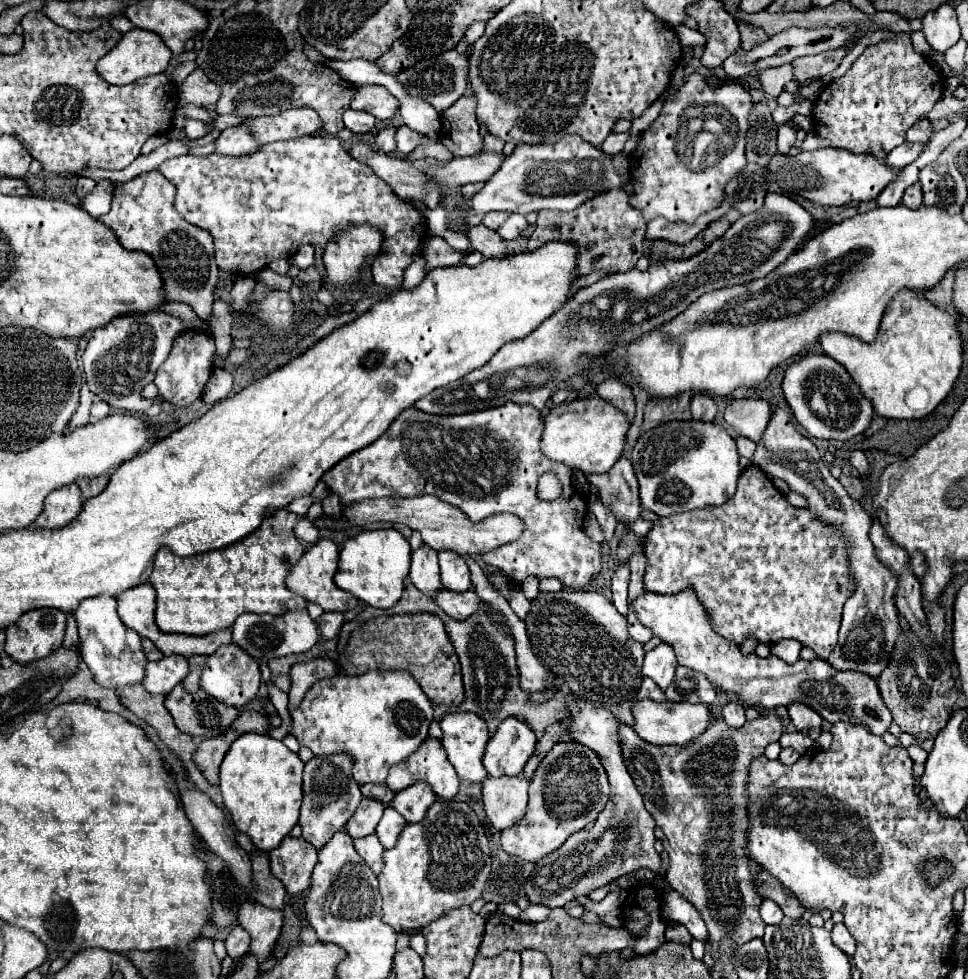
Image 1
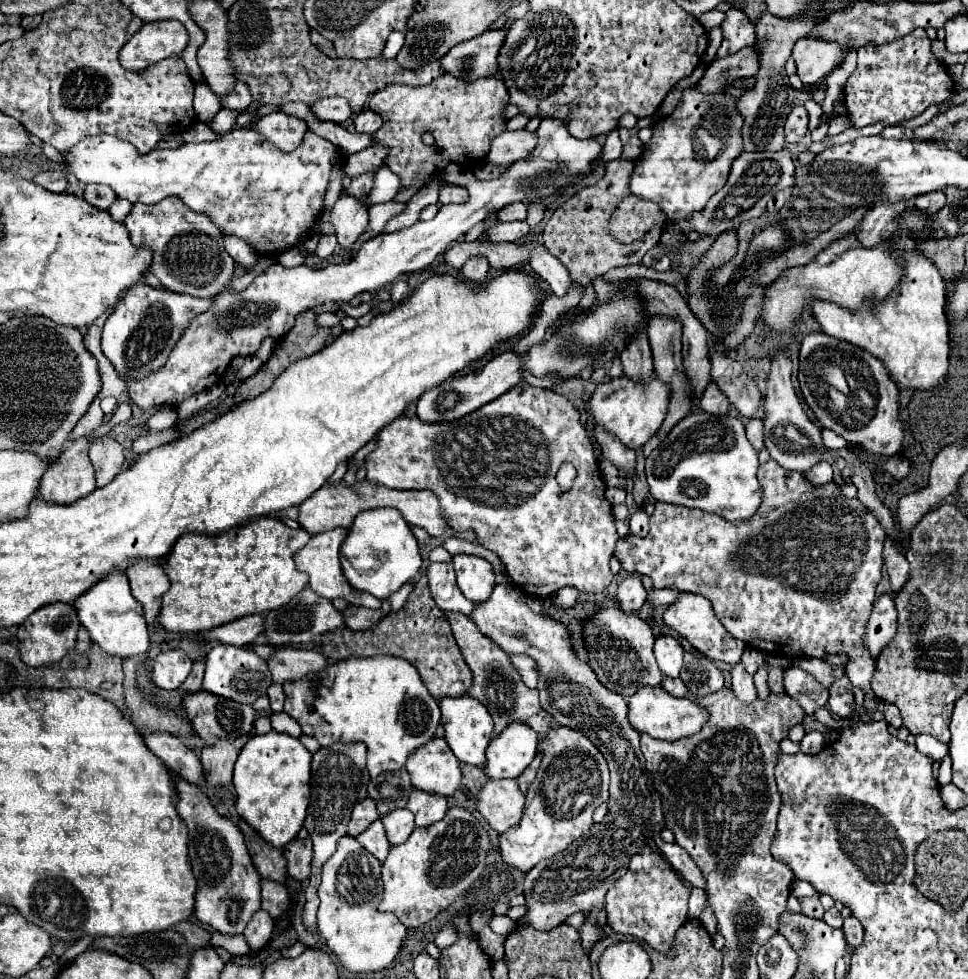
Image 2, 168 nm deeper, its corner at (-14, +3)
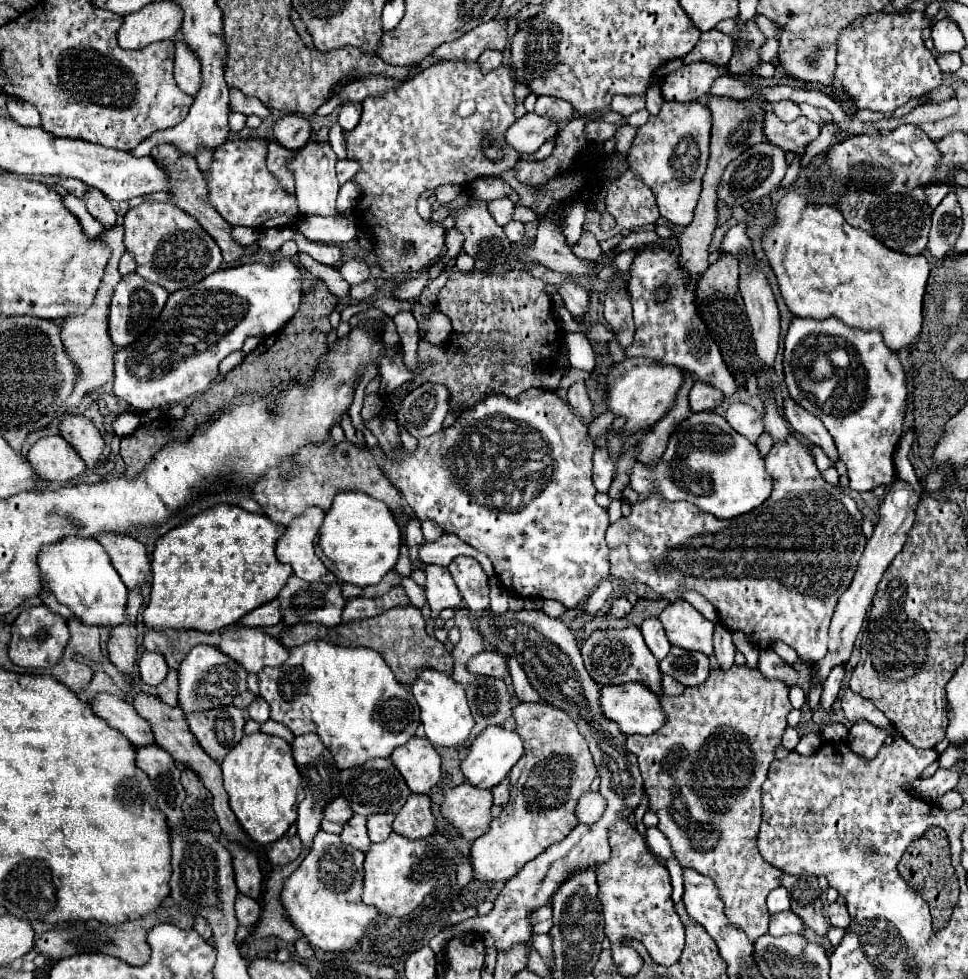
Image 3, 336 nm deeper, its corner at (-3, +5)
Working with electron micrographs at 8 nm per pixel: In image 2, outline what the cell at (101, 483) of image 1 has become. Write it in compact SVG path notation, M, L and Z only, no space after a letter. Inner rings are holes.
M102 437L96 443L92 443L90 461L96 469L98 487L104 487L120 473L126 457L120 443L116 443L112 437Z

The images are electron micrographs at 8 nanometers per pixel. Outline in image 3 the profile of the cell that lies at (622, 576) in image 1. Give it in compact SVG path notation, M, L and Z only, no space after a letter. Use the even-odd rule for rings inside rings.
M619 597L619 599L613 601L611 615L613 615L613 617L627 617L631 609L633 609L633 605L627 601L627 597Z

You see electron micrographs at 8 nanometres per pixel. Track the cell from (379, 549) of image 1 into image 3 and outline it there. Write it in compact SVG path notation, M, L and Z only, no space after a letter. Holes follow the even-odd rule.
M339 491L321 523L319 547L327 557L327 569L335 573L339 581L367 587L379 583L383 575L395 567L401 547L399 535L401 529L383 501L363 491Z

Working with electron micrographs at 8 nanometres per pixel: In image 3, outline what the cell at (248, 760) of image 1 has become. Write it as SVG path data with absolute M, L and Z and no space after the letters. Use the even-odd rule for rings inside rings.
M261 731L243 735L243 739L223 759L221 769L225 791L229 793L229 805L237 815L241 829L257 845L277 841L297 821L297 807L305 798L305 790L287 741Z

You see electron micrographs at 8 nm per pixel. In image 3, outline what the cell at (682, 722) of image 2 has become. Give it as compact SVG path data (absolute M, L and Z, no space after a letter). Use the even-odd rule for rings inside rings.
M641 683L603 685L599 691L599 707L625 735L651 735L663 725L659 697Z

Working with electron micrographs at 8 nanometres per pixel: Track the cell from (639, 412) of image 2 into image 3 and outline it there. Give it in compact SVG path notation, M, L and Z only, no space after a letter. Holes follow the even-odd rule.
M633 357L615 365L607 375L607 391L609 391L609 409L617 417L625 417L625 433L637 433L645 427L655 425L673 405L677 391L681 389L685 379L685 371L677 365L657 363L649 357Z

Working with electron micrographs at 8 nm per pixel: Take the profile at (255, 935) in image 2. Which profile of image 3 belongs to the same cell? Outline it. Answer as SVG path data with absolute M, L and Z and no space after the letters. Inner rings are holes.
M237 895L237 901L235 901L235 915L239 919L241 925L245 927L253 927L257 921L259 921L259 913L261 913L261 907L255 899L247 897L247 895Z

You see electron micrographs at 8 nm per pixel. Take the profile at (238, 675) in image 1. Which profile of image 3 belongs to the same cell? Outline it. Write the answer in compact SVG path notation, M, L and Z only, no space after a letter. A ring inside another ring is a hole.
M197 645L193 647L187 657L179 665L179 707L185 713L209 711L213 707L231 705L233 697L247 689L247 671L239 667L233 659L227 659L219 649L211 645Z

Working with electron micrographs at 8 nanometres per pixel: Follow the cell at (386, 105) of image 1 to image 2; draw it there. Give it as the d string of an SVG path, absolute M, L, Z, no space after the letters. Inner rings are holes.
M440 75L430 85L422 87L386 85L370 97L368 107L384 119L374 139L392 149L386 157L386 165L402 179L404 187L410 187L418 173L436 173L444 169L446 161L462 165L478 163L488 153L490 141L504 131L506 119L502 117L502 109L506 103L506 85L502 85L500 79L484 77L468 85L450 75ZM422 131L434 133L438 149L422 143Z

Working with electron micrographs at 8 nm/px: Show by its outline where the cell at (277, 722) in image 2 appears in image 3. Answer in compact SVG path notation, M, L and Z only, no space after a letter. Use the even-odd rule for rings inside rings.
M255 697L253 703L247 707L247 711L249 711L249 719L257 723L265 723L269 719L269 707L261 697Z

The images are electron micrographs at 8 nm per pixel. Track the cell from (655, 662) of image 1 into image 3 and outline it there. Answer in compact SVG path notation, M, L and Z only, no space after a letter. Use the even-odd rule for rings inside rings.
M647 617L643 623L641 623L641 633L643 633L643 639L647 643L647 647L651 649L651 653L655 655L657 661L665 659L669 649L671 649L671 643L669 639L665 637L665 631L663 631L663 625L657 617Z

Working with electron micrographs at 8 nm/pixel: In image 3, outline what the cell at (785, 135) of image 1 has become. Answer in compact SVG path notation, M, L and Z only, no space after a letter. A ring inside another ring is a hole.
M779 101L779 103L773 103L773 111L779 115L779 119L783 121L793 121L801 115L801 109L797 103L793 101Z

